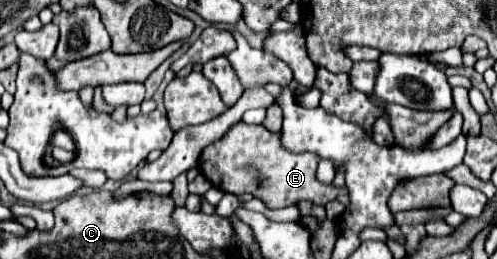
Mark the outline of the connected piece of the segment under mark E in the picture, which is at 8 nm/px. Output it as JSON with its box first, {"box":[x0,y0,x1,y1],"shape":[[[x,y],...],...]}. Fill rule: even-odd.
{"box":[200,122,344,208],"shape":[[[244,122],[230,128],[222,140],[206,146],[200,156],[200,168],[216,188],[232,194],[250,192],[268,208],[286,208],[298,200],[326,204],[342,194],[344,188],[336,190],[332,184],[320,184],[316,180],[316,166],[318,158],[314,158],[314,154],[288,154],[288,150],[282,150],[278,134]],[[256,180],[262,184],[256,184]]]}

